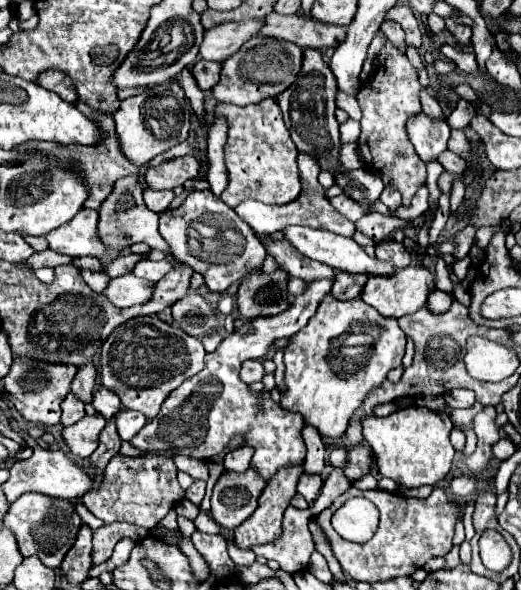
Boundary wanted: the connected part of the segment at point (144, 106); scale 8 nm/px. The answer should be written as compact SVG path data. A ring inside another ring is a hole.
M178 82L160 84L138 96L130 96L122 102L120 110L112 114L116 120L116 134L124 156L134 166L144 166L160 152L184 142L190 130L190 102ZM186 114L186 118L182 118Z

